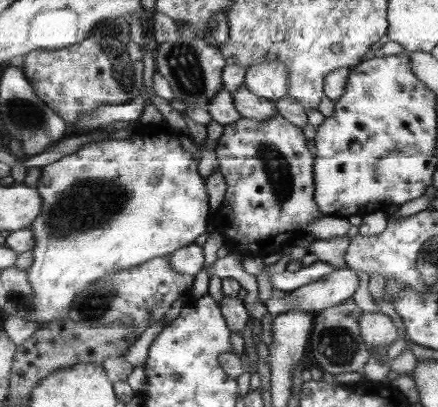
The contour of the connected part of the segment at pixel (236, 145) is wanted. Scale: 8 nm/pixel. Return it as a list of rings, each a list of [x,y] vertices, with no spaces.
[[[277,113],[277,117],[267,121],[256,121],[243,117],[232,125],[226,125],[225,134],[216,145],[216,156],[219,170],[227,183],[227,191],[223,204],[210,219],[214,227],[213,232],[224,234],[228,238],[230,251],[224,259],[219,259],[209,271],[204,269],[195,276],[191,297],[200,299],[209,295],[209,277],[212,274],[218,274],[223,280],[226,278],[240,280],[242,287],[248,291],[244,301],[252,319],[262,321],[262,317],[269,314],[265,303],[258,300],[258,280],[249,278],[244,272],[240,259],[246,255],[262,257],[266,254],[278,253],[284,247],[291,246],[299,235],[307,234],[306,230],[311,223],[325,217],[315,199],[315,153],[310,151],[304,131],[296,124],[290,123],[281,113]]]

